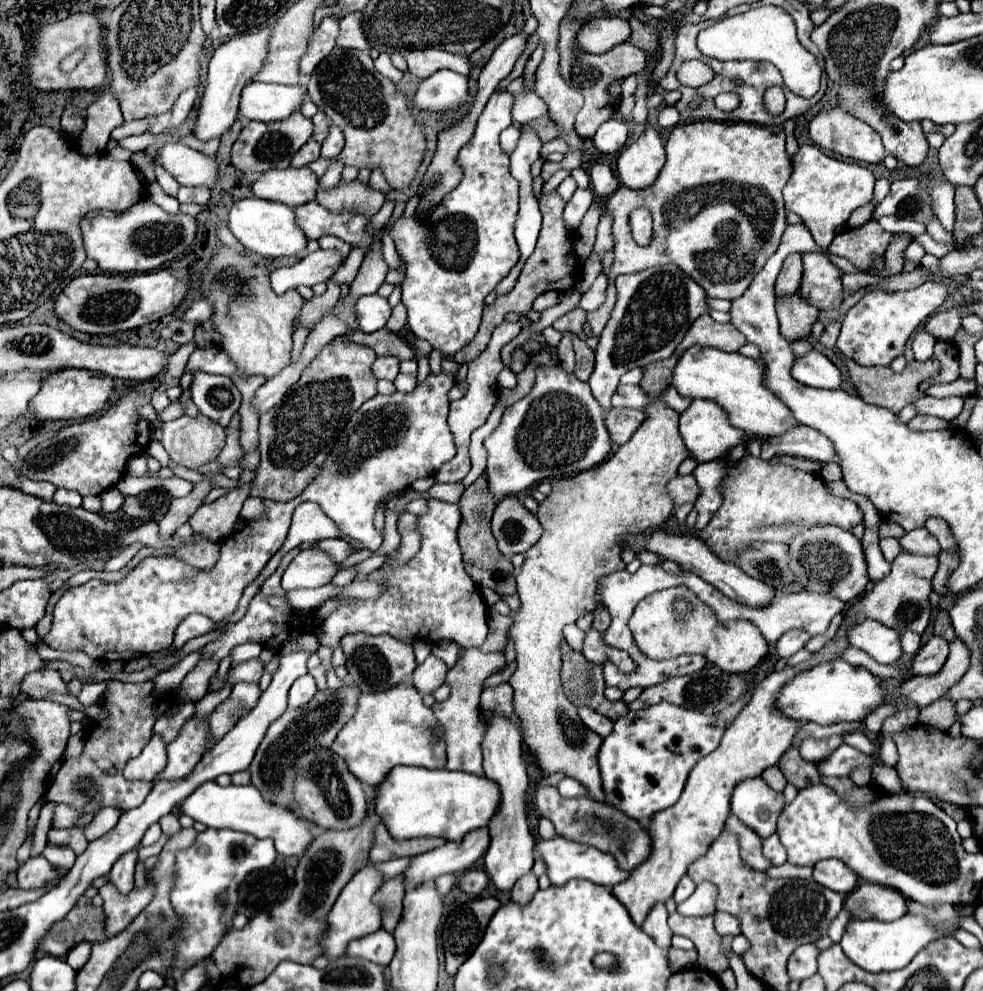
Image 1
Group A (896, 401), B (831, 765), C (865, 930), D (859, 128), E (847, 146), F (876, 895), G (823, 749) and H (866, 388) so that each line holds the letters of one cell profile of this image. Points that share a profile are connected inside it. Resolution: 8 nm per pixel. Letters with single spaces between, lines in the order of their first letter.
A H
B
C
D E
F
G

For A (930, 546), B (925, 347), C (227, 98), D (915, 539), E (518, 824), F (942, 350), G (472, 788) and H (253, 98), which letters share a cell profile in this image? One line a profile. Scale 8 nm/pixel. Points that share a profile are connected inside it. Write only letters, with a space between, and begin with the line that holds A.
A D
B
C
E
F
G
H

